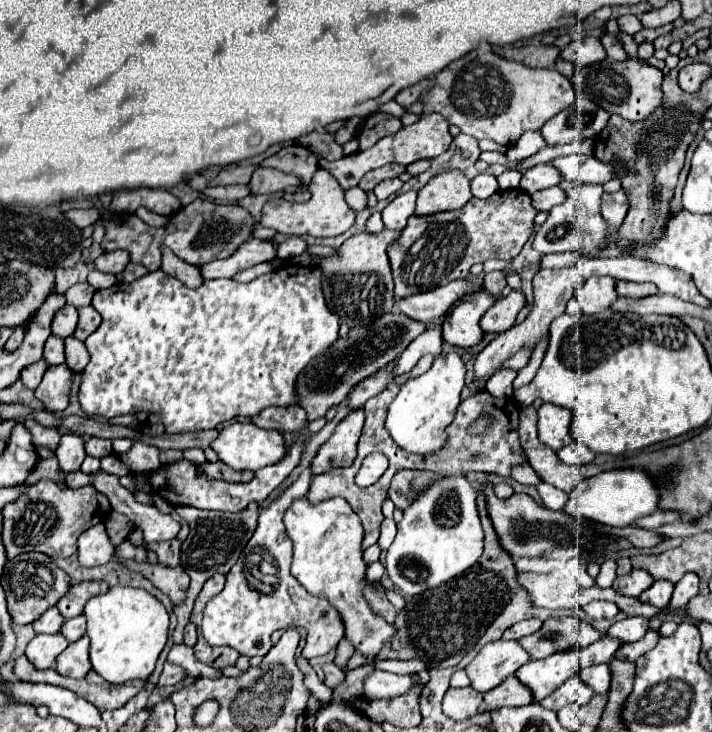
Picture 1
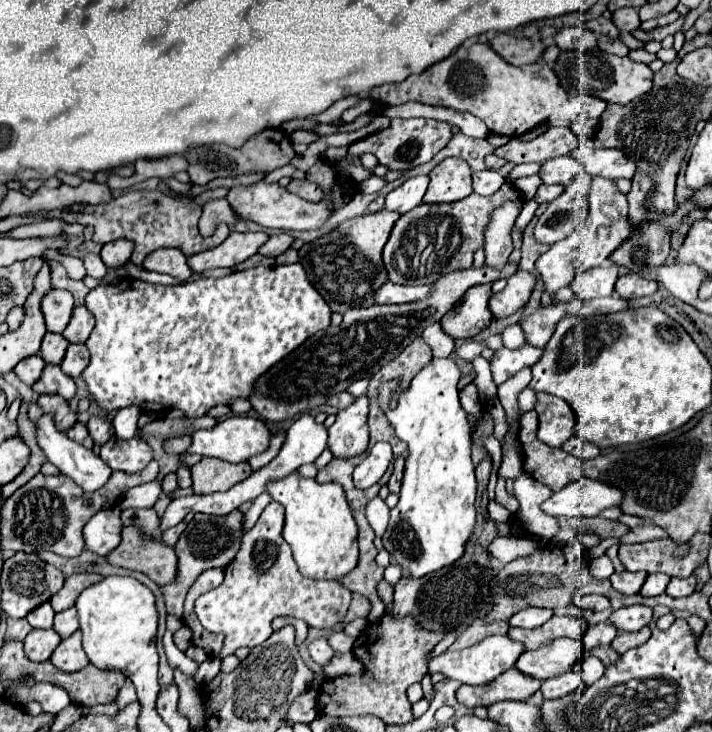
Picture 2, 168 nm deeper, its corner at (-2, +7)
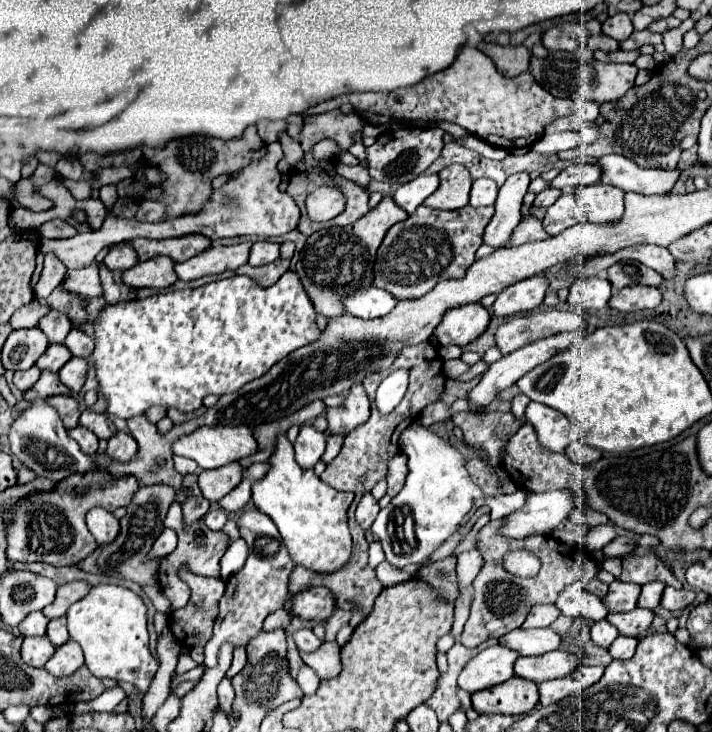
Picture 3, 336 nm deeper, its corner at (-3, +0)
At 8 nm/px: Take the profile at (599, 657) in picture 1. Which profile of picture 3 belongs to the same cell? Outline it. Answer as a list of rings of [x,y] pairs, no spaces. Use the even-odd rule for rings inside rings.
[[[606,619],[592,625],[592,641],[594,641],[594,645],[608,649],[616,637],[618,637],[616,627],[612,627]]]

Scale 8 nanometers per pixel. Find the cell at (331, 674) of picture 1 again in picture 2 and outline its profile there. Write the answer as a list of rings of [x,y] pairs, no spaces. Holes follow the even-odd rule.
[[[317,638],[317,640],[313,640],[309,646],[309,654],[311,654],[311,658],[317,662],[317,664],[327,664],[329,660],[331,660],[331,656],[333,656],[333,648],[327,644],[327,640],[325,638]]]

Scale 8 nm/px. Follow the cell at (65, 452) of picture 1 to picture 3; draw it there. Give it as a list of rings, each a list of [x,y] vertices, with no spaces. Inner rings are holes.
[[[76,427],[76,429],[68,431],[68,435],[78,441],[80,449],[82,449],[84,453],[88,453],[88,455],[94,455],[94,453],[96,453],[96,449],[98,449],[98,437],[96,437],[92,431],[88,431],[88,429],[84,429],[84,427]]]

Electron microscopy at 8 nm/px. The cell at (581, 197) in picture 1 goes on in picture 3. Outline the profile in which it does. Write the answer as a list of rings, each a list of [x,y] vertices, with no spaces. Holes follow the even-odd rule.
[[[562,193],[560,199],[548,207],[546,211],[546,217],[542,221],[544,225],[544,231],[554,237],[558,233],[562,233],[564,229],[572,227],[576,223],[576,217],[574,217],[574,193]]]

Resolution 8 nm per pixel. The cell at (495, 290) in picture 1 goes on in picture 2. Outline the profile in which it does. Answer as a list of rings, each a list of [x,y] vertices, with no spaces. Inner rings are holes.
[[[509,200],[507,204],[501,204],[491,214],[491,220],[485,230],[485,264],[491,268],[503,268],[511,250],[511,230],[513,224],[521,212],[523,202],[521,200]]]

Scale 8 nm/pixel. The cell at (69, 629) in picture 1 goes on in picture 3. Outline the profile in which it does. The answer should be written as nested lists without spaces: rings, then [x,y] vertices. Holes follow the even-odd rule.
[[[66,617],[52,619],[52,621],[48,623],[48,631],[46,631],[46,635],[48,635],[48,639],[50,639],[56,647],[64,645],[64,643],[70,639],[70,635],[68,635],[68,627],[66,627]]]

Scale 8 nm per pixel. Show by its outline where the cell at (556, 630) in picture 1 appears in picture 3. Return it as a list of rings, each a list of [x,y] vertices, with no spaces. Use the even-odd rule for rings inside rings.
[[[552,627],[544,629],[514,629],[500,637],[500,645],[518,651],[520,655],[544,655],[548,651],[558,649],[562,643],[562,635],[556,633]]]

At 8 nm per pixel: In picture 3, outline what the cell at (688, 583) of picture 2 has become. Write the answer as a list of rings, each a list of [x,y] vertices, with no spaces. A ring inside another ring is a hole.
[[[666,587],[660,605],[668,611],[678,611],[688,607],[694,601],[694,591],[692,589],[674,589],[674,587]]]

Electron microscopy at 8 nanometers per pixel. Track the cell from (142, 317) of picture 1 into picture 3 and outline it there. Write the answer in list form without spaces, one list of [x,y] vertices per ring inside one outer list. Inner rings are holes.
[[[286,271],[272,287],[264,289],[260,285],[256,285],[250,277],[246,275],[238,275],[238,277],[230,277],[230,279],[220,279],[208,285],[202,285],[198,289],[184,289],[184,291],[172,291],[172,293],[162,293],[162,295],[152,295],[146,299],[132,299],[132,301],[120,301],[114,305],[104,305],[98,313],[98,317],[94,319],[94,341],[96,347],[92,351],[92,363],[96,367],[96,377],[98,377],[98,389],[100,393],[106,397],[108,401],[108,413],[120,419],[130,419],[136,415],[144,415],[150,407],[166,407],[166,409],[178,409],[182,413],[190,413],[198,407],[202,407],[204,397],[208,395],[226,395],[226,393],[234,393],[238,391],[244,383],[264,375],[274,363],[278,363],[282,357],[286,357],[288,353],[292,353],[298,347],[304,347],[312,341],[316,341],[320,337],[320,329],[316,325],[316,309],[310,301],[310,297],[306,295],[300,277],[296,271]]]

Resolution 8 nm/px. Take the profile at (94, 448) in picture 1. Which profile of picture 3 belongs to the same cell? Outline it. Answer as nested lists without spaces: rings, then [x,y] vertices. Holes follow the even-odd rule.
[[[86,409],[82,415],[80,415],[80,425],[90,429],[94,435],[98,435],[98,439],[110,439],[118,429],[116,425],[102,413],[94,413],[90,409]]]

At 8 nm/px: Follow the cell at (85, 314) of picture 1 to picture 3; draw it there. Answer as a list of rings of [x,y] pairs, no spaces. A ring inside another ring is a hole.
[[[72,327],[72,331],[68,333],[64,345],[66,345],[66,347],[72,351],[72,355],[76,355],[76,357],[90,357],[92,347],[94,347],[94,339],[92,339],[88,333],[84,333],[82,329]]]

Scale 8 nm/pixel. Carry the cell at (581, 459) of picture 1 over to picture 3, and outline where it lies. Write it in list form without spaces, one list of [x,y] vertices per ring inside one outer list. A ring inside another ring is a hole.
[[[574,441],[572,445],[566,447],[566,457],[572,459],[574,463],[578,463],[578,465],[590,465],[590,463],[598,461],[602,457],[602,453],[596,451],[594,447],[588,447],[586,443]]]

